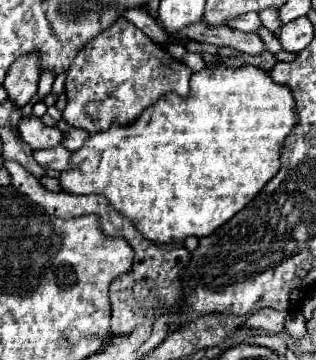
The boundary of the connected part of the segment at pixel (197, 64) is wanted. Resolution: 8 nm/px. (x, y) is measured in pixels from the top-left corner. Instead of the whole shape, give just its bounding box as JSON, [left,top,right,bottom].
[181,53,205,71]

